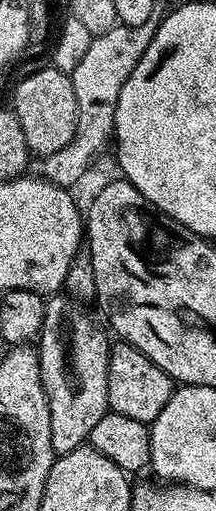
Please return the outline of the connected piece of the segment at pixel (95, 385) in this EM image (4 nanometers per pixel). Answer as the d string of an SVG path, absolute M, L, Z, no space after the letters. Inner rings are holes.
M66 293L52 294L45 302L43 328L37 336L41 385L49 401L49 441L53 441L56 456L84 446L91 438L93 425L109 410L109 357L113 343L107 340L108 332L103 332L83 307L86 306L80 300Z

